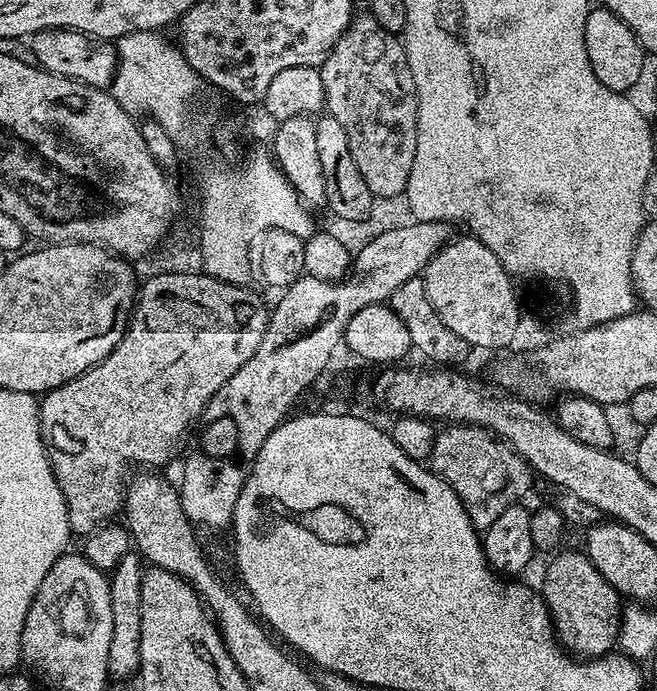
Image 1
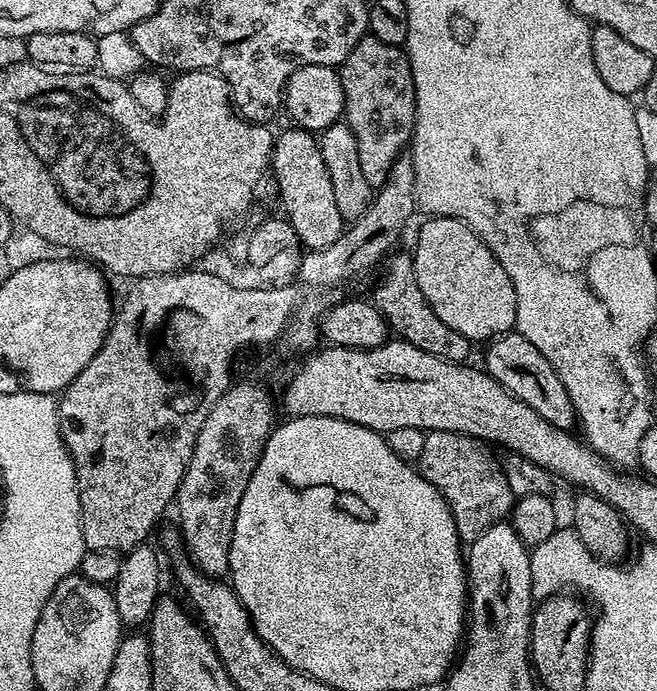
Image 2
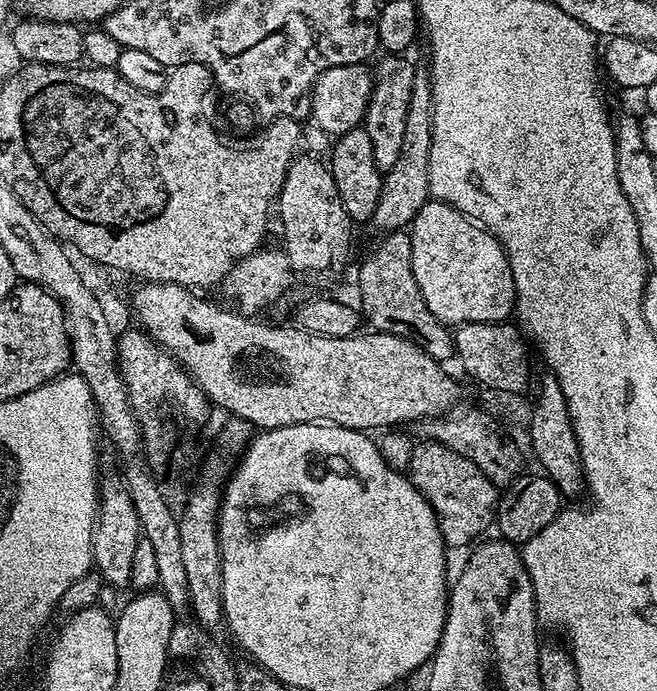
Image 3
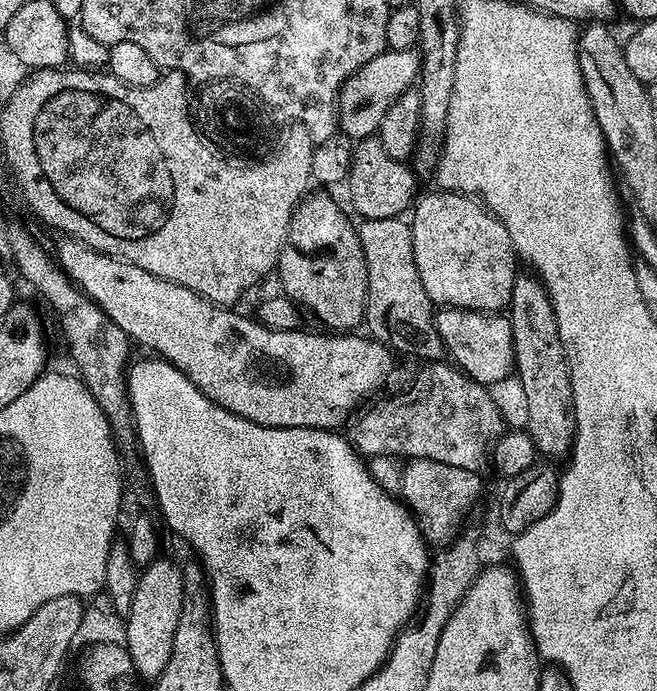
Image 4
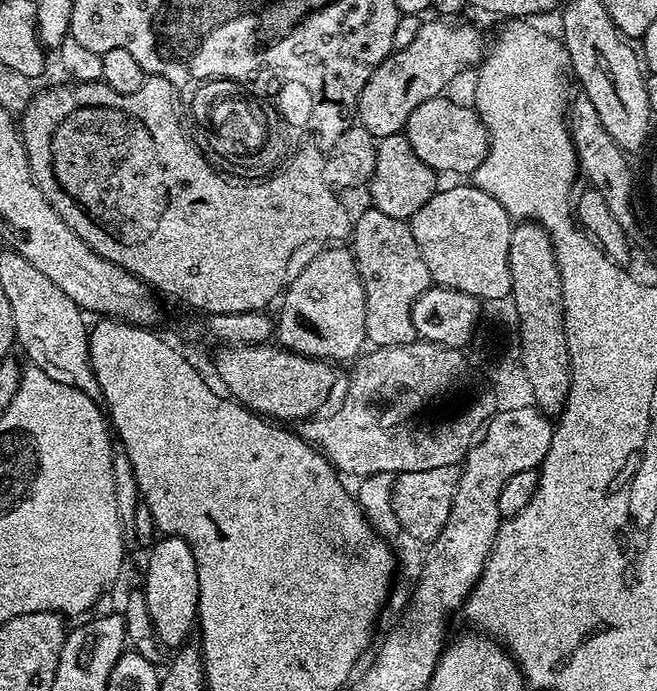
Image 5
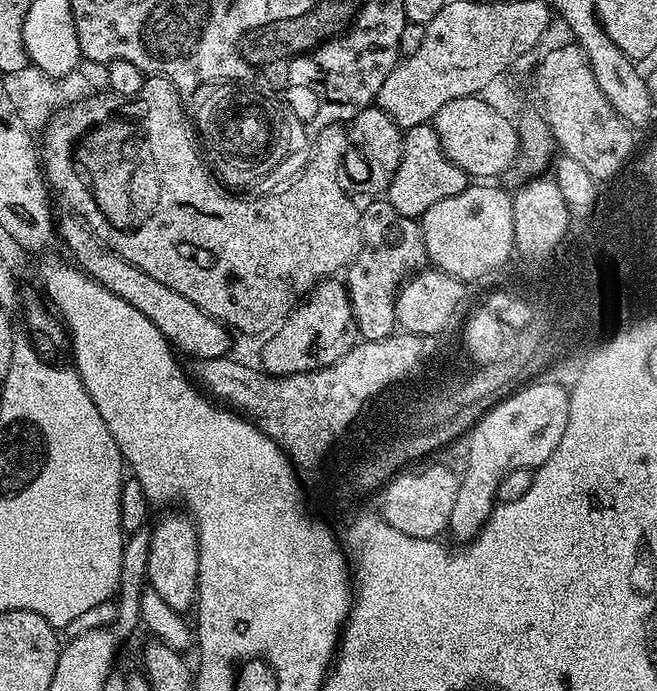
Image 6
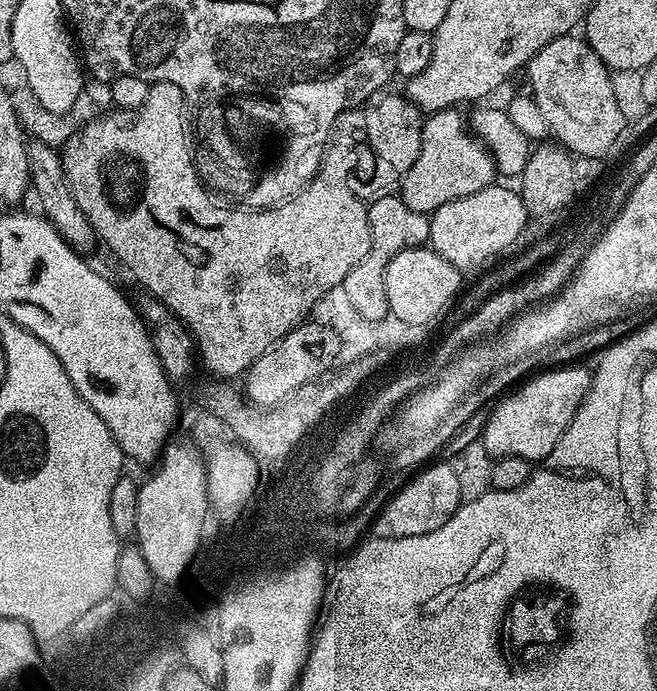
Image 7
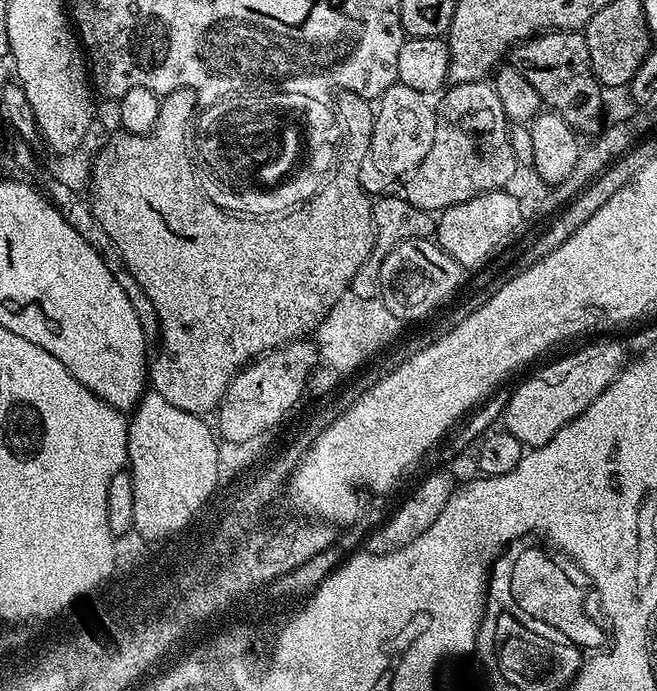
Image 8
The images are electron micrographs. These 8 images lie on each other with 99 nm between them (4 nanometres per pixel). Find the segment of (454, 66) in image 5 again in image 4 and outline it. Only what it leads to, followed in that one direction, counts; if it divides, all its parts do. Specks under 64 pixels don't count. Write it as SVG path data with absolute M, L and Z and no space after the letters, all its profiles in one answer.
M416 48L393 52L379 52L370 62L366 62L340 88L338 101L338 128L353 142L359 142L379 133L382 118L394 102L417 83L420 75L422 56Z

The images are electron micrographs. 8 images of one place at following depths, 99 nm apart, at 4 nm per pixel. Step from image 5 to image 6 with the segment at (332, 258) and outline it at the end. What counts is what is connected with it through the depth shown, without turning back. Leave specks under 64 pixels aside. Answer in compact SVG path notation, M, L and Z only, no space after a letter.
M336 278L321 280L267 337L269 340L260 352L260 360L264 364L260 364L269 376L285 376L288 373L325 368L338 362L338 358L342 358L342 354L346 354L357 343L356 319L352 313L348 289L338 281Z

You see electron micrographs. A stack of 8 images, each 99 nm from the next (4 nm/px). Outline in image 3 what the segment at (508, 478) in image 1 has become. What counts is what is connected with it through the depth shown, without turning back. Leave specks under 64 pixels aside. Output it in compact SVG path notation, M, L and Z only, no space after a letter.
M435 442L423 443L413 447L406 475L436 511L445 545L449 549L467 549L485 535L483 532L488 527L493 527L498 489L492 485L490 478L486 478L486 474L482 474L482 470L478 470L478 466L474 466L474 462L470 462L470 458L462 458L462 454L454 454L454 450Z

